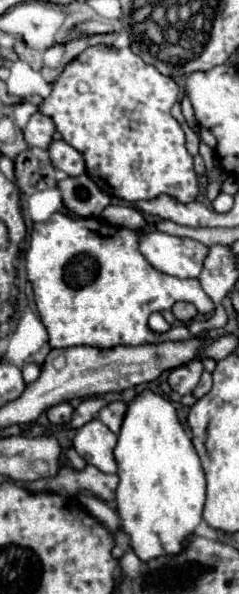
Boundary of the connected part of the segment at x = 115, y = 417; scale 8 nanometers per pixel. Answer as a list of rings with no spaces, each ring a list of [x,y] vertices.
[[[114,401],[114,403],[110,403],[108,407],[104,407],[104,411],[100,411],[98,419],[100,419],[112,433],[118,433],[120,427],[122,427],[126,409],[128,409],[126,403],[122,403],[122,401]]]

